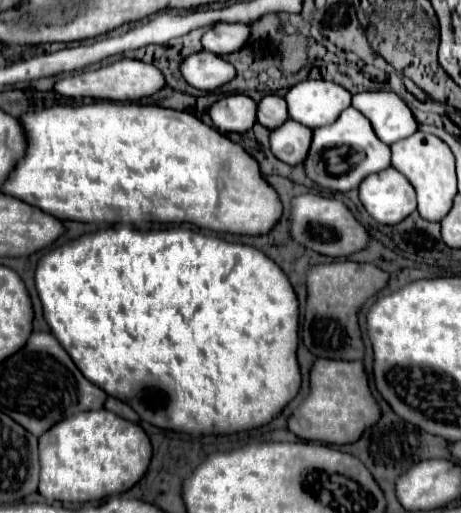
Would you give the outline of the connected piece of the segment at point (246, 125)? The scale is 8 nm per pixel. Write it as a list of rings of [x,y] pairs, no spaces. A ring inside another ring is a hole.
[[[229,95],[217,101],[209,115],[213,125],[221,133],[245,133],[255,125],[257,103],[247,95]]]

